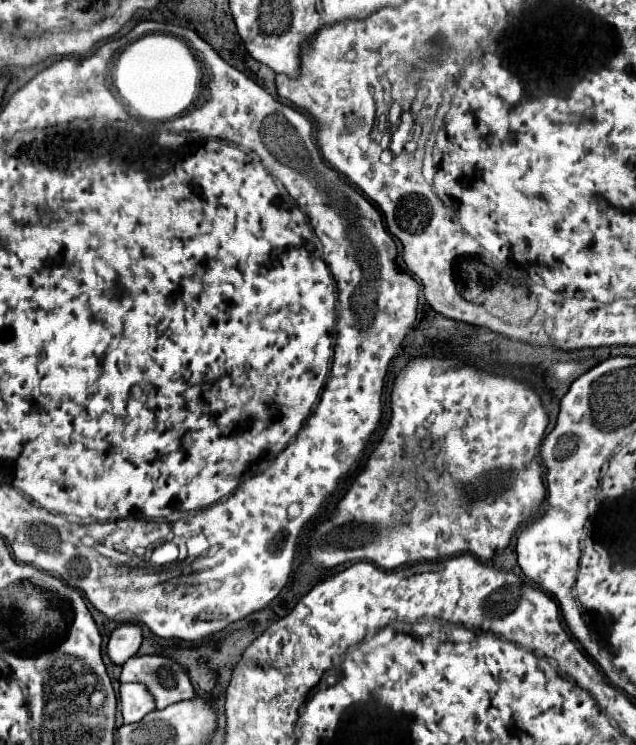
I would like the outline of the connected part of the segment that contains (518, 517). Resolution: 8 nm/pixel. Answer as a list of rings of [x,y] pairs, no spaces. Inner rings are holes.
[[[415,358],[397,376],[393,392],[391,392],[393,416],[391,416],[389,428],[385,430],[382,439],[368,456],[365,470],[361,470],[356,475],[349,490],[343,496],[343,500],[337,504],[335,514],[329,520],[321,522],[311,536],[309,554],[311,554],[311,560],[315,564],[323,564],[325,568],[333,568],[333,566],[339,566],[339,564],[351,562],[351,560],[353,562],[366,560],[377,564],[379,568],[395,570],[395,568],[409,564],[409,562],[437,560],[443,556],[457,556],[461,552],[471,552],[473,556],[489,560],[497,552],[505,550],[513,532],[517,532],[523,526],[523,522],[529,520],[539,510],[539,506],[546,496],[539,450],[541,450],[541,442],[545,438],[545,428],[549,422],[541,400],[537,398],[537,394],[529,386],[513,380],[512,377],[488,373],[475,366],[461,366],[461,368],[457,368],[457,366],[461,366],[457,360],[447,360],[447,358],[439,358],[439,360],[437,358]]]

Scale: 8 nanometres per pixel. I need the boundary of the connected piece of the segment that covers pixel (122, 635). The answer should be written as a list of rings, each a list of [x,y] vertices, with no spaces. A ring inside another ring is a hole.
[[[121,624],[113,630],[107,642],[107,656],[113,664],[123,666],[123,662],[137,654],[141,640],[141,628],[137,624]]]

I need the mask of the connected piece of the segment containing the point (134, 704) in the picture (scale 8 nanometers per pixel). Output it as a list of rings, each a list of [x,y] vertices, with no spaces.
[[[121,684],[119,700],[121,700],[123,724],[139,722],[145,714],[155,710],[151,694],[145,692],[145,686],[141,684]]]

